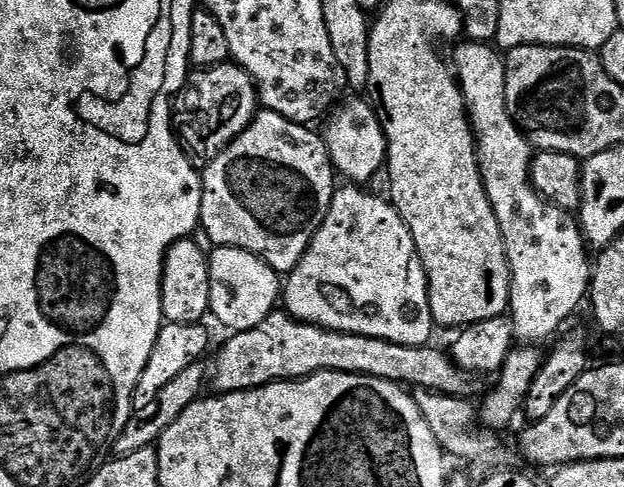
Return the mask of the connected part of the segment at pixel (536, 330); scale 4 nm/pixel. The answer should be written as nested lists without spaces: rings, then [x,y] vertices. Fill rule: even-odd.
[[[461,41],[454,47],[457,48],[453,51],[451,67],[465,98],[469,126],[473,129],[477,145],[477,164],[481,170],[481,180],[505,242],[509,262],[507,315],[513,324],[513,337],[521,345],[541,345],[544,339],[552,340],[558,334],[556,331],[576,313],[577,306],[586,302],[591,278],[591,255],[589,259],[590,252],[587,250],[585,237],[581,234],[580,222],[570,212],[554,209],[546,203],[538,195],[532,179],[529,178],[531,143],[513,120],[511,113],[507,113],[505,61],[502,52],[494,49],[488,42]]]

